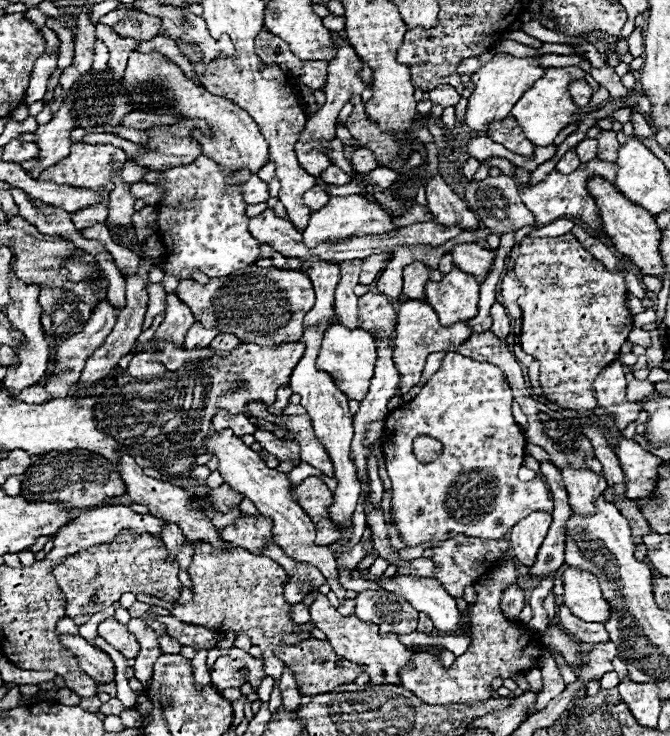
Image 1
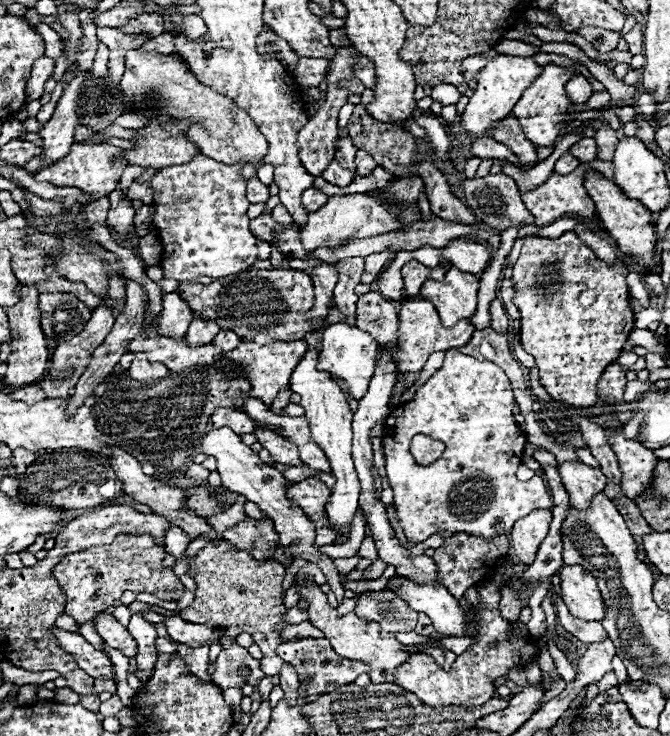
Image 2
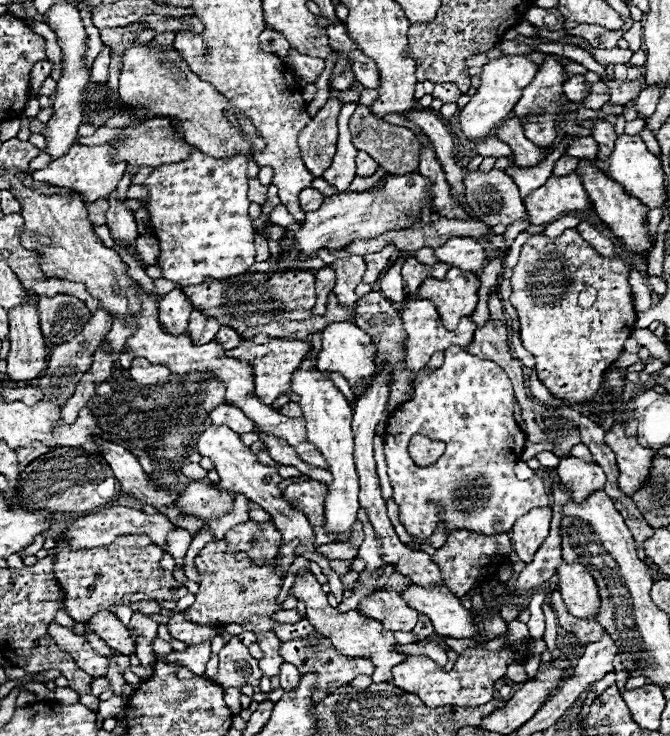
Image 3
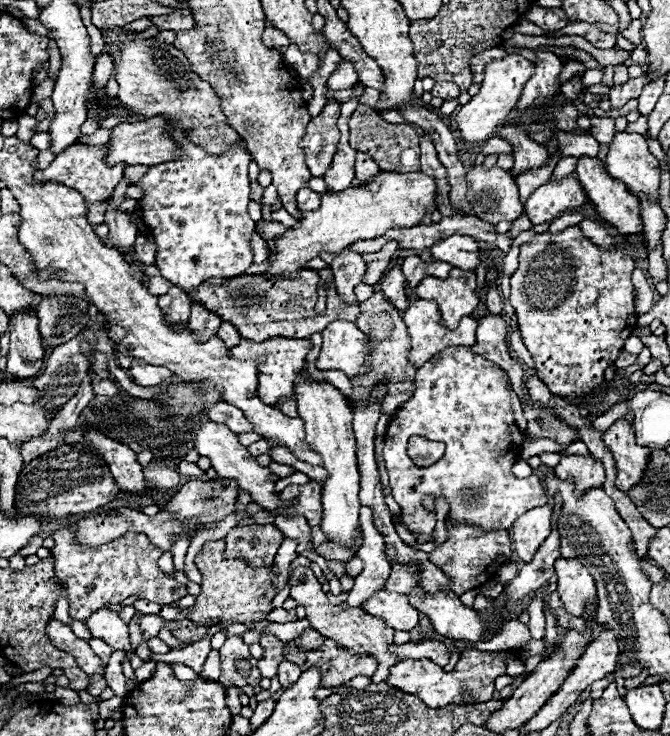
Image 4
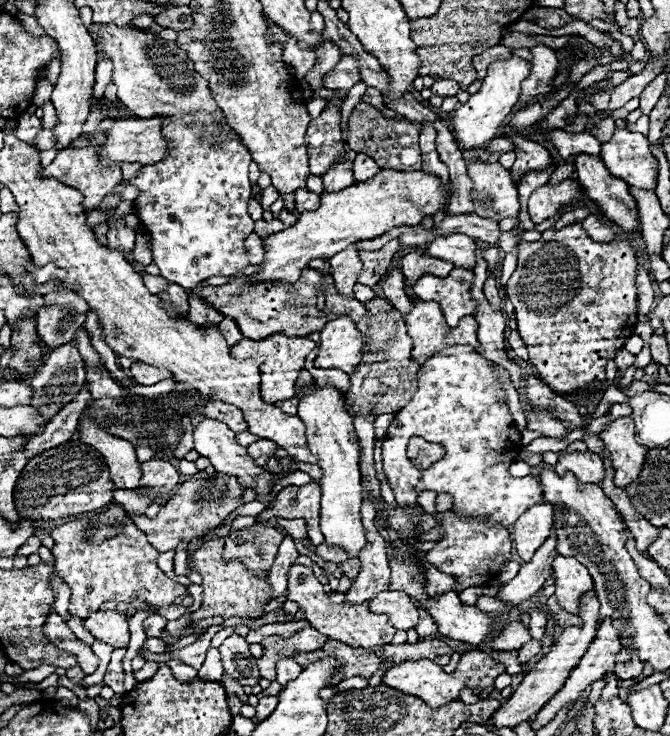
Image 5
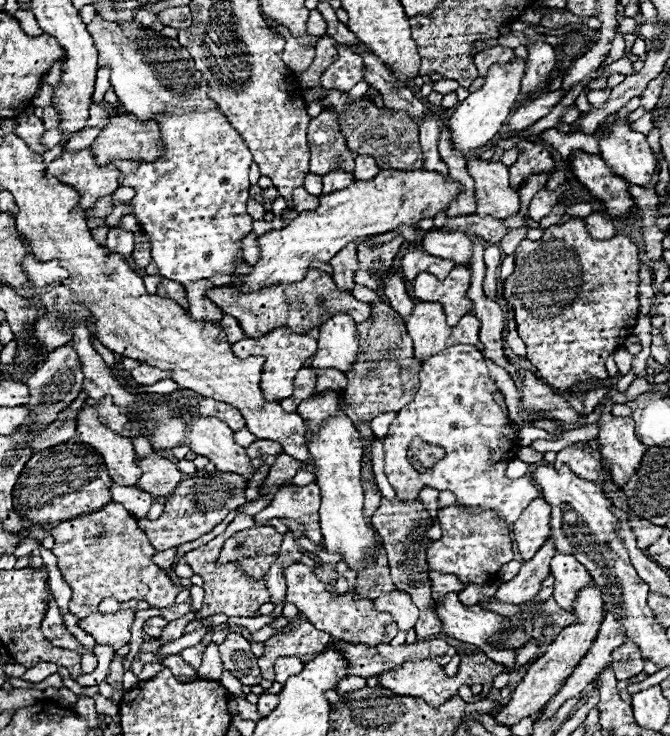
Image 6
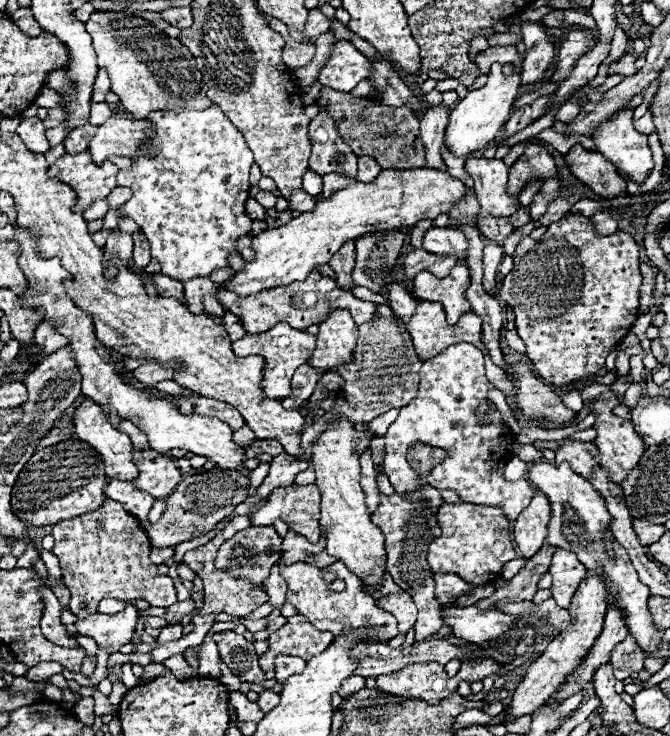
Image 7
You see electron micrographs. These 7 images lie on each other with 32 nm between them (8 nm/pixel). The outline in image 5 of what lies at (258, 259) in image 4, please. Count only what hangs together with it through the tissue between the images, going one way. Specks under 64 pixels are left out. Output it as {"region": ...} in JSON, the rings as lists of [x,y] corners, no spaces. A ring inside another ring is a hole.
{"region":[[[252,232],[245,240],[245,246],[252,265],[258,265],[262,263],[264,259],[264,249],[262,239]]]}

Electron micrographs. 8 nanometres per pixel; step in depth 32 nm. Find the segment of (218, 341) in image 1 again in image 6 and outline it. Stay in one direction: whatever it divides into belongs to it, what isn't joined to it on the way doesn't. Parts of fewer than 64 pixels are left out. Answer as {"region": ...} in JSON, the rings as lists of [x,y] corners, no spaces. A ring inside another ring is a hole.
{"region":[[[224,314],[224,318],[220,320],[220,326],[224,328],[224,332],[226,332],[230,344],[234,344],[234,342],[238,342],[238,338],[244,338],[244,336],[246,336],[244,330],[240,328],[238,320],[236,320],[234,316],[230,316],[230,314]]]}

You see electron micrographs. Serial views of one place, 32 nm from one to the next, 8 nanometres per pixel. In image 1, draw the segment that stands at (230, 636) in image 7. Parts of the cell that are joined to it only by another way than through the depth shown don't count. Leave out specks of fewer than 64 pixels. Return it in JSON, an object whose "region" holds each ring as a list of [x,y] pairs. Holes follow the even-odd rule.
{"region":[[[232,646],[228,650],[228,654],[220,656],[214,662],[214,672],[212,672],[212,684],[218,690],[224,688],[240,688],[242,684],[252,684],[252,686],[260,686],[262,678],[264,678],[264,670],[262,670],[262,660],[252,658],[246,650]]]}

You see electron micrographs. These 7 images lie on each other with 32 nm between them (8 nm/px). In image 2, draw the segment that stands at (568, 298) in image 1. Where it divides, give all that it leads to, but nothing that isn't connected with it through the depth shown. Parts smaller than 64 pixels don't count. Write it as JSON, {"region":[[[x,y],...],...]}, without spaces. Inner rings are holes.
{"region":[[[564,232],[560,238],[542,238],[542,236],[528,236],[524,240],[522,246],[522,254],[518,258],[518,262],[514,264],[514,274],[512,274],[512,282],[516,288],[516,296],[512,298],[512,302],[516,304],[516,308],[520,310],[520,342],[524,346],[524,350],[528,354],[532,354],[536,358],[536,366],[540,370],[540,382],[542,386],[548,390],[548,394],[562,402],[564,406],[574,406],[574,408],[586,408],[596,404],[596,390],[594,390],[594,382],[598,382],[598,378],[602,376],[602,370],[606,370],[606,366],[610,366],[610,362],[616,360],[616,356],[620,356],[624,342],[628,340],[630,332],[634,330],[634,312],[630,306],[630,292],[628,292],[628,284],[626,284],[626,276],[628,276],[628,268],[624,262],[616,260],[614,264],[606,264],[604,260],[596,258],[596,254],[578,238],[576,232]]]}

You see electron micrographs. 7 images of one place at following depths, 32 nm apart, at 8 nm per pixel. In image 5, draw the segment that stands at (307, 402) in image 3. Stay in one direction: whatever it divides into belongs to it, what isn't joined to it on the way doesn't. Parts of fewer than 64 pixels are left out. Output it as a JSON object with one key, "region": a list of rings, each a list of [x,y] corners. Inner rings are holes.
{"region":[[[310,388],[298,404],[298,416],[306,424],[306,438],[312,454],[318,458],[322,468],[322,478],[318,480],[322,488],[322,508],[320,508],[320,528],[330,548],[342,548],[348,560],[360,556],[362,548],[368,544],[366,530],[362,526],[362,484],[360,484],[360,442],[352,426],[352,418],[344,408],[344,398],[336,388]]]}

